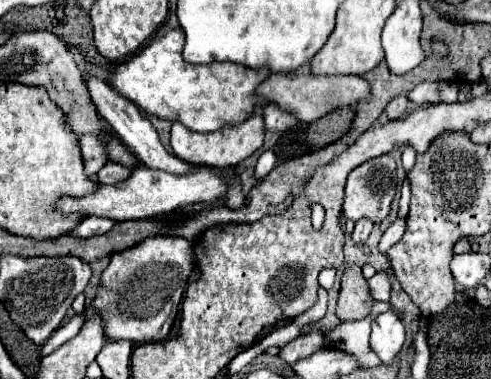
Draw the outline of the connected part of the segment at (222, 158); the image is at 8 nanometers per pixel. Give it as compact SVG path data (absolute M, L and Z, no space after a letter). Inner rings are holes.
M254 113L240 125L232 125L230 129L220 129L212 133L194 133L192 129L184 127L182 123L172 125L170 133L170 145L174 149L174 155L186 159L194 165L208 165L208 167L236 167L244 159L248 159L254 151L258 151L264 143L264 119L260 113Z

